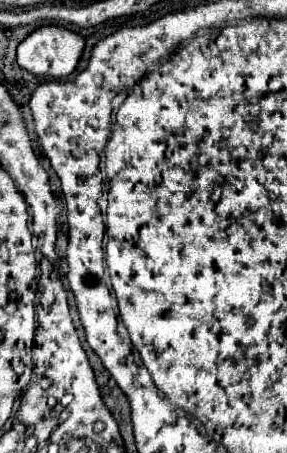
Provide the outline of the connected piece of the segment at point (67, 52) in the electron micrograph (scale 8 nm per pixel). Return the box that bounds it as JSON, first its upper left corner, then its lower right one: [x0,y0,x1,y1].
[17,27,85,77]

